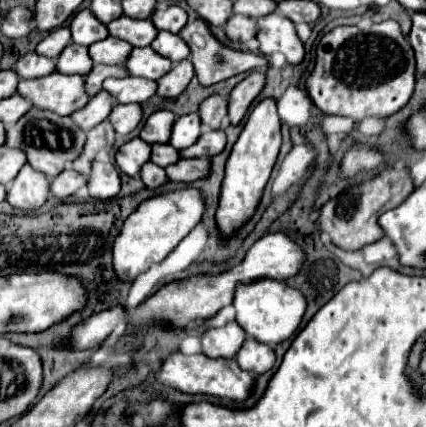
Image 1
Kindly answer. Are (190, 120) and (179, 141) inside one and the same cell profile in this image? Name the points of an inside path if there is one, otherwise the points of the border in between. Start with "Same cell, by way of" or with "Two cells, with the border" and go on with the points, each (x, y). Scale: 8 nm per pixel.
Same cell, by way of (180, 129)

